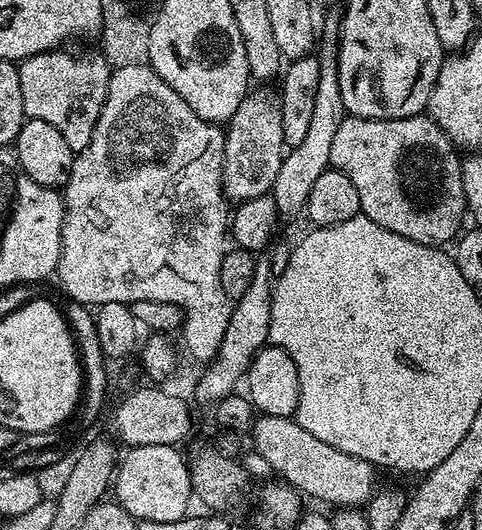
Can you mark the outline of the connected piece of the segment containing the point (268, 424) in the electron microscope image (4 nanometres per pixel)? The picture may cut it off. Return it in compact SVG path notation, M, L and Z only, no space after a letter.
M260 415L251 426L249 439L255 443L252 444L254 452L270 463L274 475L304 497L312 496L323 504L339 504L335 506L340 509L359 508L377 491L374 464L353 458L353 454L345 454L321 442L321 438L313 438L305 426L290 416Z

